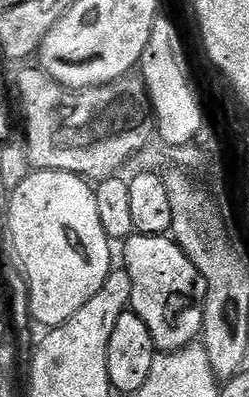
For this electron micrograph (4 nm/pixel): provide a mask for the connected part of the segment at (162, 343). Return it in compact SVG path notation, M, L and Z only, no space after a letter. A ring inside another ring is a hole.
M132 234L124 244L123 271L130 274L131 311L146 324L160 352L187 348L201 335L204 290L200 273L171 235Z

